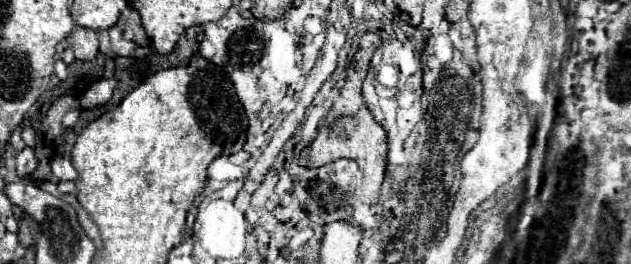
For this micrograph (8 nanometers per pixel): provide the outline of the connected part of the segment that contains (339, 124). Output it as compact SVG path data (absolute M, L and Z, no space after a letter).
M345 85L345 87L343 87L339 99L333 103L329 115L325 117L325 123L327 123L327 125L319 129L319 135L315 137L315 141L313 141L309 147L303 149L303 153L301 153L303 159L299 159L299 163L301 163L303 167L319 168L321 165L331 163L331 161L337 161L339 157L353 159L353 161L359 165L359 169L365 173L365 185L367 185L367 187L365 187L363 199L365 199L367 203L371 203L371 199L375 197L375 203L377 203L379 189L381 189L381 183L383 183L383 177L385 177L385 165L387 165L387 161L385 161L385 155L387 155L387 135L385 135L383 127L373 119L371 111L367 109L365 99L363 99L363 95L361 95L361 85Z

